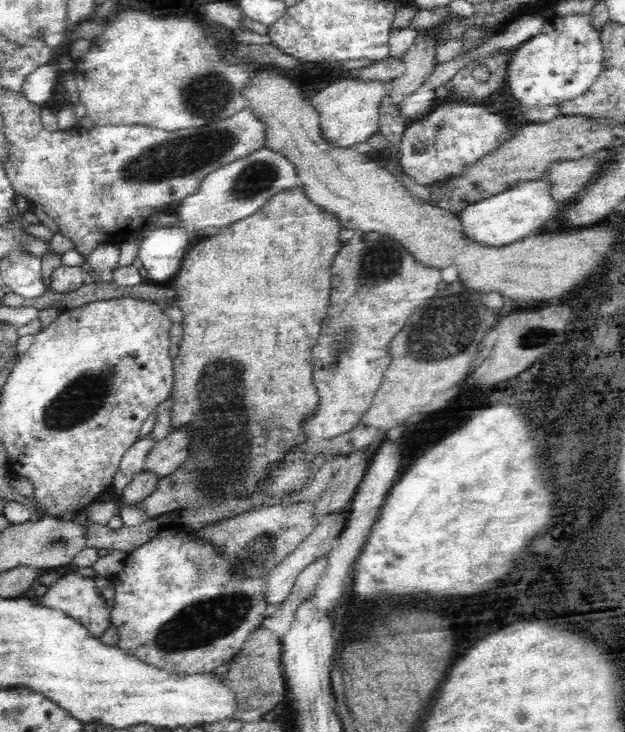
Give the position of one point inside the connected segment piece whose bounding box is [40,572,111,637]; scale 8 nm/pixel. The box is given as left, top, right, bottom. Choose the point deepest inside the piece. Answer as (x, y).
(78, 597)

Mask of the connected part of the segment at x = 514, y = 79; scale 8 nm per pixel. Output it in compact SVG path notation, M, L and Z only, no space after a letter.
M560 11L546 17L538 34L513 49L507 68L508 93L529 108L558 105L584 94L603 69L599 30L588 14Z

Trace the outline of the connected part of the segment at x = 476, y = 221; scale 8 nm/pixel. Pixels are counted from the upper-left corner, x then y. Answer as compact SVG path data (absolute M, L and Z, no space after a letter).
M540 177L539 180L516 183L514 186L506 187L506 190L499 194L471 203L458 214L464 237L474 245L501 247L531 235L545 233L544 230L548 229L550 220L558 214L560 205L560 202L554 201L548 194L549 187L548 179Z

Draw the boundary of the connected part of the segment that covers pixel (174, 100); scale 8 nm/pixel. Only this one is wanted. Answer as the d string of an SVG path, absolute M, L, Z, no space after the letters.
M122 10L118 14L114 14L110 20L104 21L104 32L92 39L92 48L84 56L84 60L80 64L76 64L76 84L80 90L80 102L86 106L86 116L94 121L96 126L108 126L117 124L118 126L126 126L127 124L145 123L146 126L158 127L160 130L184 130L194 128L196 126L206 126L210 122L221 121L234 114L235 111L242 110L243 107L249 106L249 99L244 95L244 88L250 86L250 72L242 66L238 66L238 61L226 62L222 64L222 56L220 56L220 48L216 42L210 42L210 32L206 32L196 20L186 18L186 16L152 16L146 14L142 10Z

